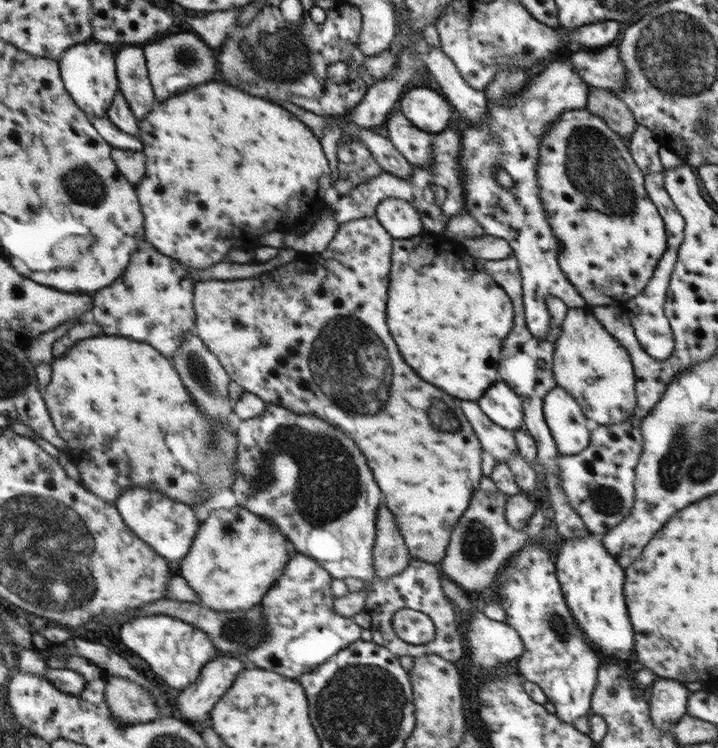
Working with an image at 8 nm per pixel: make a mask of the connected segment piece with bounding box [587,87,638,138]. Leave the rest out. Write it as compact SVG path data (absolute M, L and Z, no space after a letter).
M589 87L587 109L607 121L614 132L625 138L629 138L638 125L627 104L606 89Z

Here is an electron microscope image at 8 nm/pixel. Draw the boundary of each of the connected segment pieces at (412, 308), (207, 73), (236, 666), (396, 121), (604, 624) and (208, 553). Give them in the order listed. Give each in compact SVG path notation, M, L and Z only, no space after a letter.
M422 231L418 236L409 239L396 239L396 264L392 264L392 296L388 296L388 324L392 324L392 336L396 336L396 344L400 344L400 352L408 356L408 364L424 376L430 384L444 388L450 396L460 401L477 401L501 378L498 372L502 343L514 326L513 304L507 291L486 271L483 260L474 258L465 248L464 243L449 244L442 233Z
M172 33L160 37L160 40L148 42L143 47L151 69L151 79L157 103L170 98L172 94L188 90L190 86L204 84L216 76L214 52L194 34Z
M218 656L208 663L200 673L196 688L188 688L188 692L180 692L176 697L178 716L189 724L200 723L210 716L210 710L220 700L222 694L232 686L236 674L244 668L244 664L236 658Z
M401 111L392 112L382 128L387 130L387 139L417 167L432 167L435 162L433 136L411 124Z
M589 533L580 539L563 540L557 554L556 568L559 568L559 583L579 628L582 628L596 648L601 648L600 652L630 662L635 652L634 629L623 591L625 569L608 553L602 538Z
M243 506L211 510L201 524L191 551L177 564L179 574L198 593L200 604L221 613L262 604L263 596L283 575L294 551L291 542L276 524Z

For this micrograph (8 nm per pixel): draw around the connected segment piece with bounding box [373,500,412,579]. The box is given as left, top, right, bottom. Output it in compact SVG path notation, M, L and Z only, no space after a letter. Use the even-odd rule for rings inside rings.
M382 500L377 522L378 541L374 549L373 565L379 579L399 575L412 559L401 532L395 523L395 516Z

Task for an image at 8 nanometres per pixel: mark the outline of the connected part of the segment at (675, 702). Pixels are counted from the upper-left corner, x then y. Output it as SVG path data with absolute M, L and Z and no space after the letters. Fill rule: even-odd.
M656 678L648 690L652 721L663 732L671 730L687 714L689 696L685 684L670 678Z

